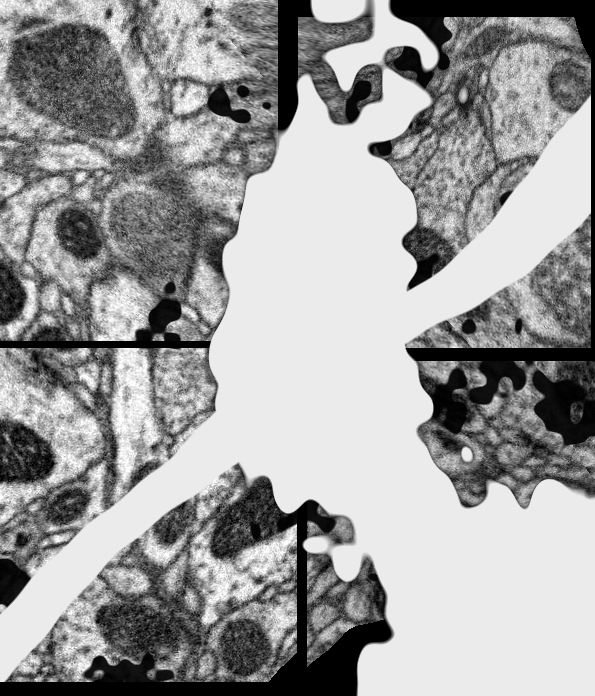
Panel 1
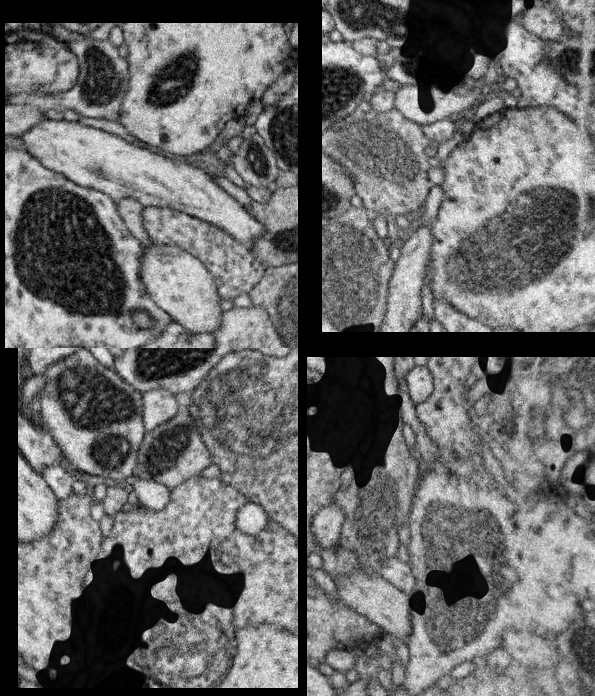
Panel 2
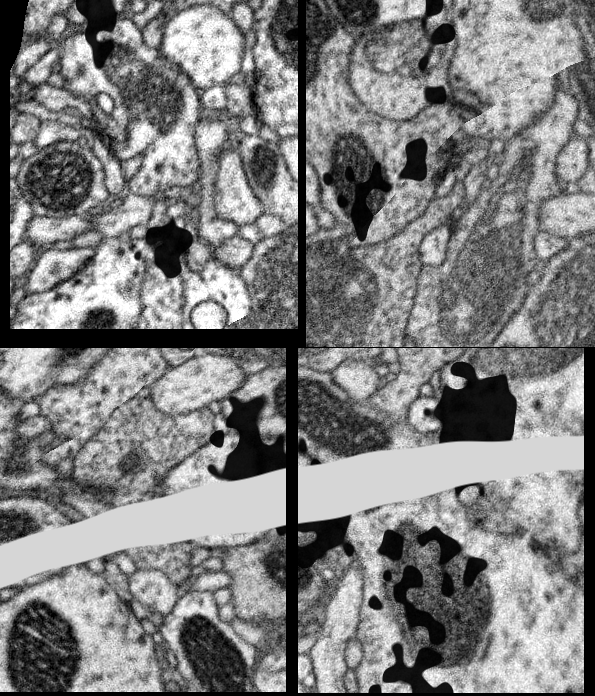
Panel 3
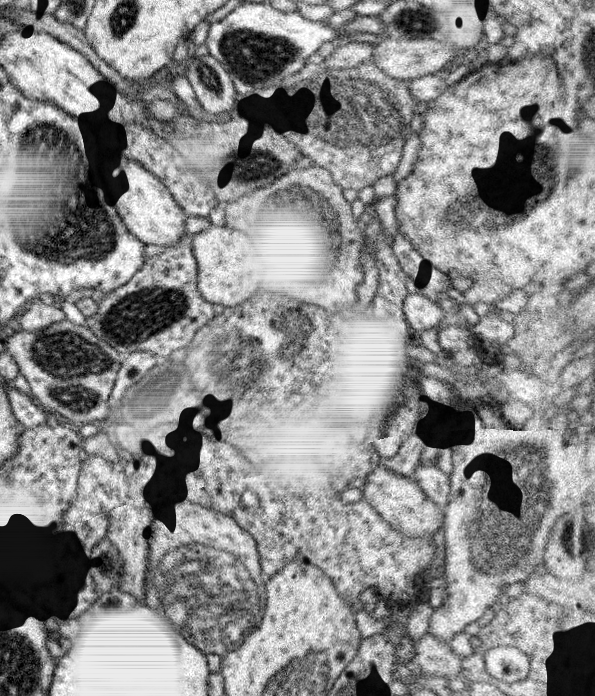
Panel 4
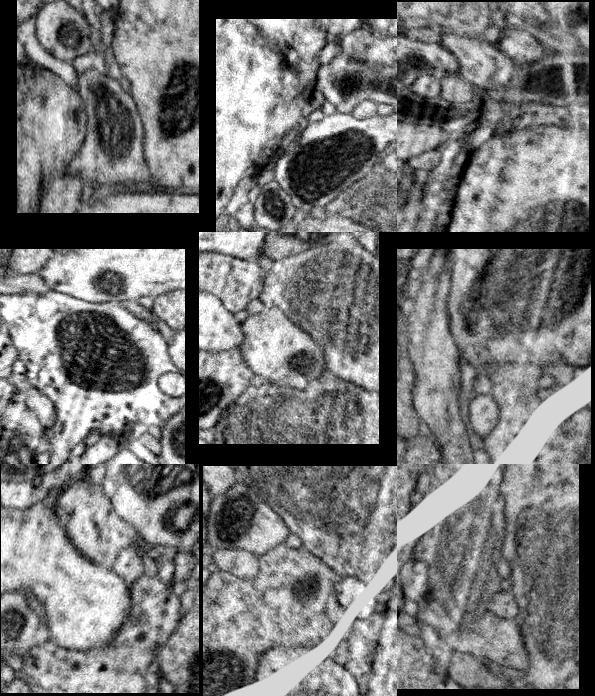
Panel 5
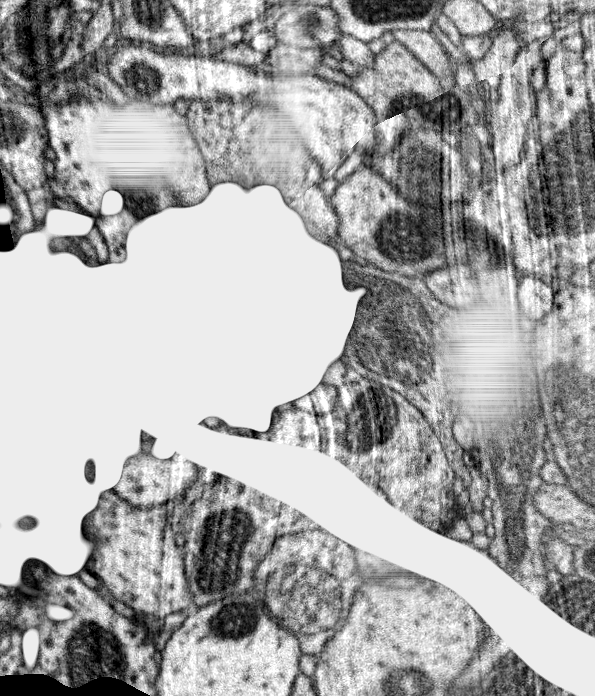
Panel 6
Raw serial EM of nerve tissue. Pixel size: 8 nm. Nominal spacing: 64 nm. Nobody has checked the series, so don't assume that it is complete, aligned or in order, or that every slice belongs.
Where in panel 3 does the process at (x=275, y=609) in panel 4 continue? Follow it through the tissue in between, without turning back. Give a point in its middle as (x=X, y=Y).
(x=517, y=46)

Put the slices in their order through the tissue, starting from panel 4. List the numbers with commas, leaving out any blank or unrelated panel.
4, 2, 5, 1, 6, 3

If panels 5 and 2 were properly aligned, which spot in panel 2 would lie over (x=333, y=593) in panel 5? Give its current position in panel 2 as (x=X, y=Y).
(x=235, y=519)

